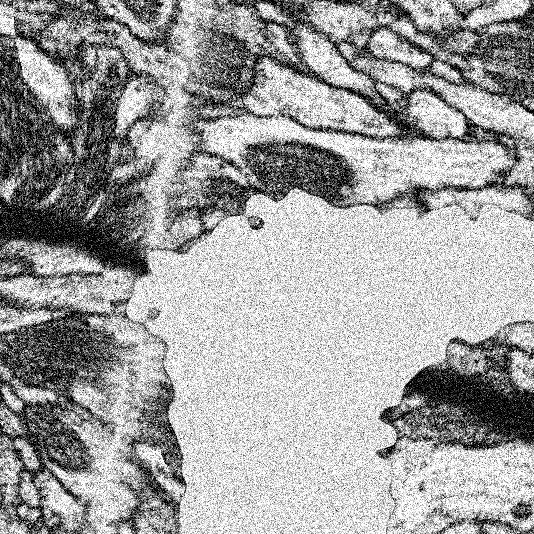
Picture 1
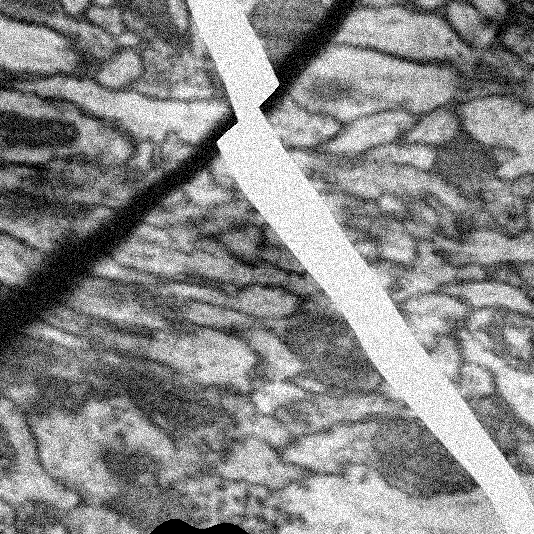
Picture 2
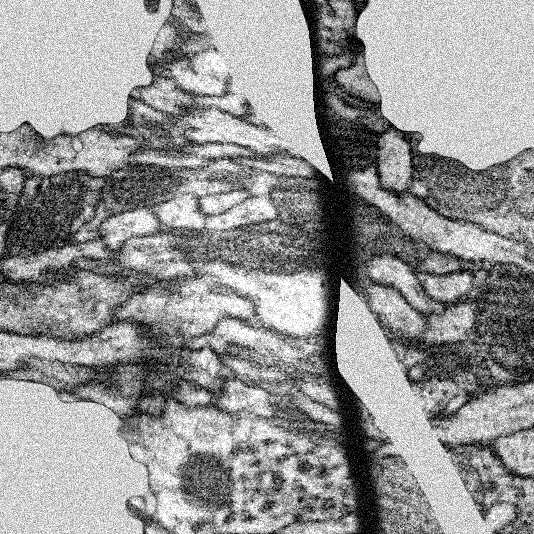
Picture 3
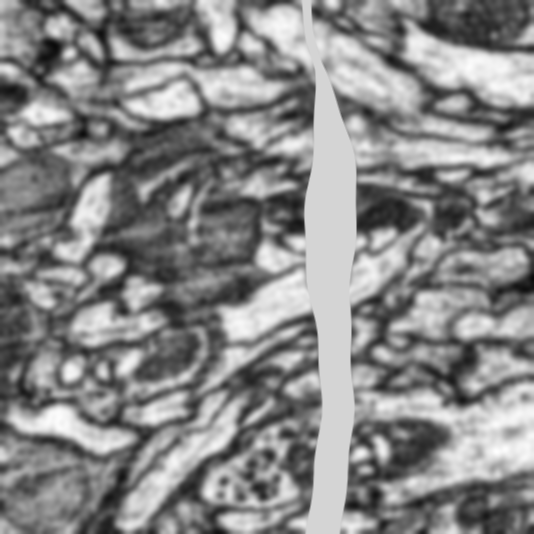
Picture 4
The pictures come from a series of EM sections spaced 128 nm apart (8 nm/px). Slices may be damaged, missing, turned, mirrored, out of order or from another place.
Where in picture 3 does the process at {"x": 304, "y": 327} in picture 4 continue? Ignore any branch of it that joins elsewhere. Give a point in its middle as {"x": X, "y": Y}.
{"x": 409, "y": 510}

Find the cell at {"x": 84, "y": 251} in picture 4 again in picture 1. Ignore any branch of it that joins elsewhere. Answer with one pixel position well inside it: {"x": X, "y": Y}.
{"x": 427, "y": 115}

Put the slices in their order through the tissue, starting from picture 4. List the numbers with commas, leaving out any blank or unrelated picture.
4, 3, 1, 2

